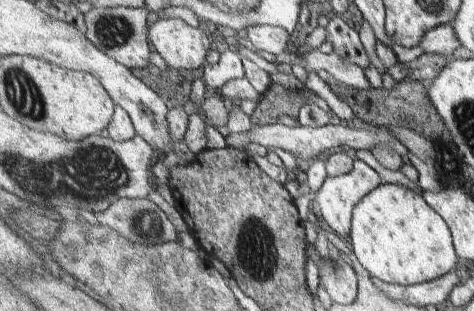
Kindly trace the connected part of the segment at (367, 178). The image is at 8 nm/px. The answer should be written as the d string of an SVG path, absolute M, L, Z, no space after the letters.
M355 159L351 173L340 176L327 175L318 193L314 195L314 200L322 214L323 223L331 228L337 236L346 239L352 230L352 217L357 204L381 184L379 173L361 159Z

